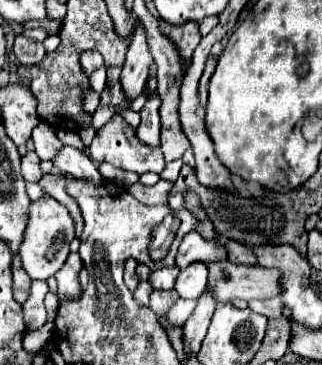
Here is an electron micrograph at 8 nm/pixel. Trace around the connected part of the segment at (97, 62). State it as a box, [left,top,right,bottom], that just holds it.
[80,49,104,75]

